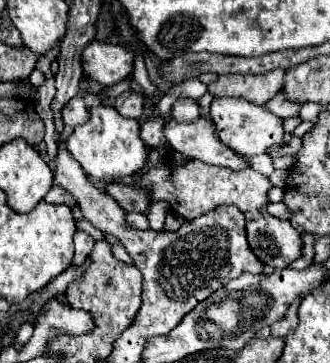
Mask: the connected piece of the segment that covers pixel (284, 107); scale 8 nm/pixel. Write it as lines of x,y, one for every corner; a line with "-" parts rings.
282,93
274,95
266,105
264,105
270,113
274,113
276,117
280,119
288,119
288,117
296,117
298,115
298,109
300,109
300,103
290,103
286,101
286,97

